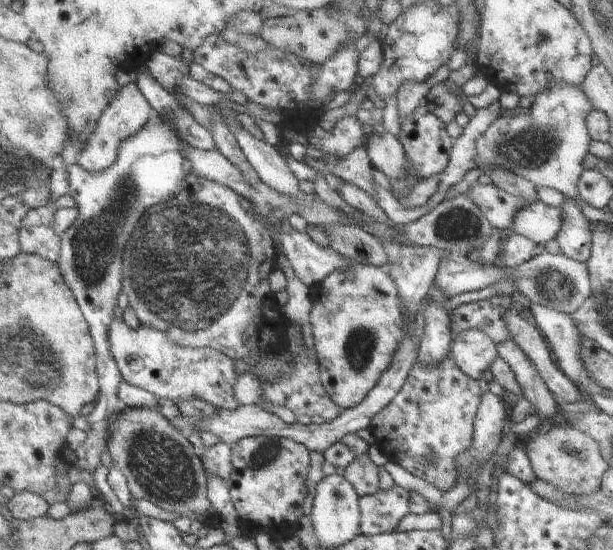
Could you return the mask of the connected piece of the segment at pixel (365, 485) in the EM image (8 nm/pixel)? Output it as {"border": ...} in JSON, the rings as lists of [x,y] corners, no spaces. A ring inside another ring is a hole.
{"border":[[[366,454],[354,459],[342,473],[345,479],[357,489],[360,497],[374,496],[380,490],[378,467]]]}

